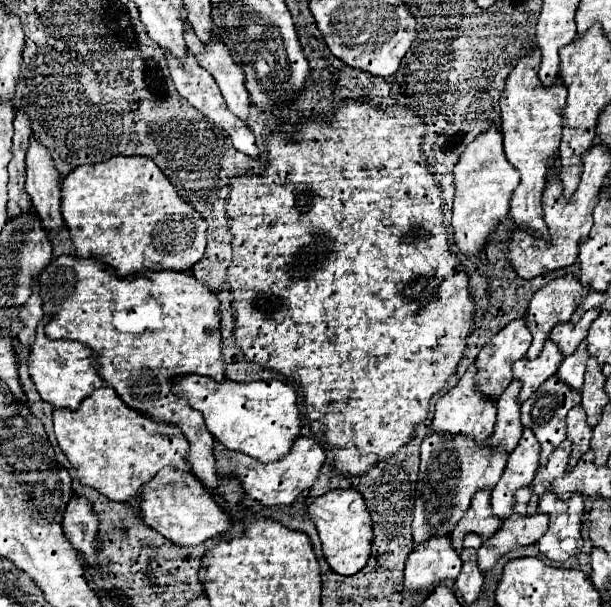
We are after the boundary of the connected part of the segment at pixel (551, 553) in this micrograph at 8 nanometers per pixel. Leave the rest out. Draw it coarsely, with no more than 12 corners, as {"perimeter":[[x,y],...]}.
{"perimeter":[[539,496],[549,528],[537,546],[549,560],[581,552],[583,496]]}

